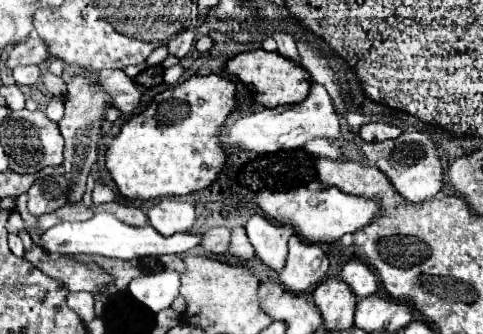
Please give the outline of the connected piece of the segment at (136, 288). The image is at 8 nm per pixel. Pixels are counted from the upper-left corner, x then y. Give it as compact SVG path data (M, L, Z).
M164 270L160 274L148 274L132 280L128 286L134 300L150 308L154 314L162 308L170 308L174 298L178 296L180 274L174 270Z

